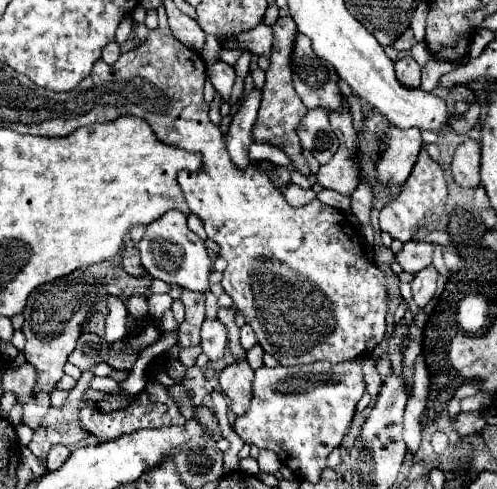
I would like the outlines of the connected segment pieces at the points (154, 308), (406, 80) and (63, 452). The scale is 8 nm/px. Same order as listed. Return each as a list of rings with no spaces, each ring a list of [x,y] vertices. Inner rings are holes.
[[[153,294],[153,296],[148,298],[149,302],[149,313],[155,318],[161,318],[161,314],[171,308],[173,304],[173,298],[169,294]]]
[[[405,56],[405,58],[395,62],[395,74],[397,74],[399,84],[403,84],[407,88],[419,88],[421,68],[411,56]]]
[[[51,446],[49,454],[47,454],[47,468],[49,468],[49,472],[61,468],[61,464],[65,462],[67,456],[69,456],[67,446]]]

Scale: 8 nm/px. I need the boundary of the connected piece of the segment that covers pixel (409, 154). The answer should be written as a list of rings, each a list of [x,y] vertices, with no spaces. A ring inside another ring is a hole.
[[[393,128],[383,158],[379,158],[377,174],[383,184],[403,184],[421,150],[421,132],[417,128]]]

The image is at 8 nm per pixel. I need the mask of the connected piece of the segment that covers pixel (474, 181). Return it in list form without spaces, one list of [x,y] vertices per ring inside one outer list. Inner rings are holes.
[[[465,140],[455,156],[453,156],[453,164],[451,164],[451,172],[455,182],[461,188],[477,188],[481,184],[479,178],[479,158],[481,158],[481,148],[477,140]]]

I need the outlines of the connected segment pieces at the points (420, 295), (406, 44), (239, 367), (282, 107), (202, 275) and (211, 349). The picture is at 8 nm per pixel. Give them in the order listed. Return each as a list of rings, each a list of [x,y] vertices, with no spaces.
[[[427,266],[423,268],[415,280],[411,282],[411,292],[413,292],[413,302],[419,306],[419,308],[425,308],[429,304],[429,300],[433,298],[435,294],[435,288],[437,288],[437,278],[439,278],[439,272],[433,268],[433,266]]]
[[[407,28],[405,34],[403,34],[395,44],[393,44],[393,48],[395,48],[397,52],[409,52],[415,44],[417,44],[417,40],[415,40],[415,36],[413,36],[413,30]]]
[[[243,358],[243,360],[227,366],[221,372],[219,382],[221,382],[221,390],[229,398],[231,410],[237,416],[241,412],[245,412],[245,408],[249,408],[249,392],[251,392],[251,382],[253,382],[253,370],[247,364],[247,360]]]
[[[281,16],[275,26],[273,26],[273,48],[271,48],[271,66],[267,68],[267,80],[263,86],[263,98],[261,98],[261,106],[259,106],[259,114],[257,120],[253,124],[253,142],[265,142],[265,144],[273,144],[277,148],[287,148],[283,150],[291,164],[289,166],[273,166],[267,176],[271,178],[273,186],[279,192],[285,192],[285,188],[291,184],[291,172],[301,172],[303,176],[309,176],[309,162],[303,156],[303,148],[297,136],[297,128],[301,124],[301,116],[307,114],[305,104],[301,102],[301,98],[297,96],[295,88],[293,88],[293,70],[291,70],[291,54],[295,48],[295,36],[297,36],[297,26],[293,22],[291,16]]]
[[[169,210],[161,218],[153,220],[137,246],[141,250],[141,264],[153,278],[193,292],[209,290],[211,258],[207,254],[205,242],[187,228],[187,220],[181,212]]]
[[[205,318],[201,328],[201,348],[211,360],[223,356],[227,348],[227,330],[217,318]]]

